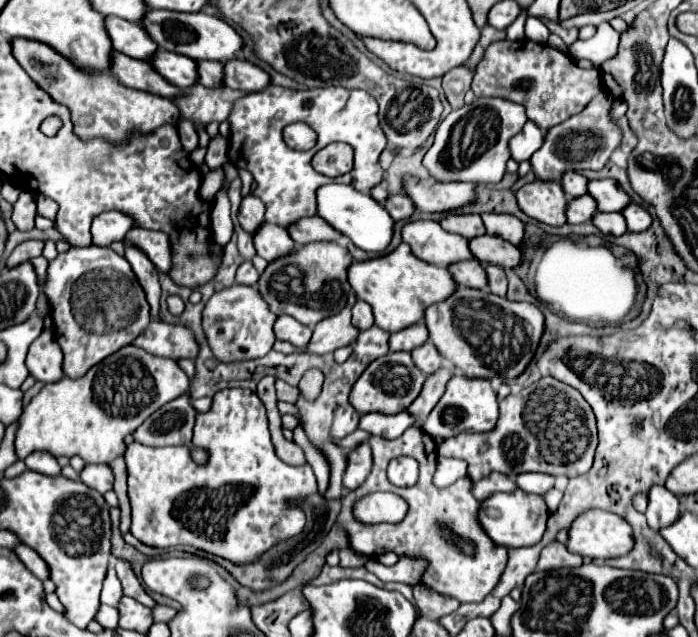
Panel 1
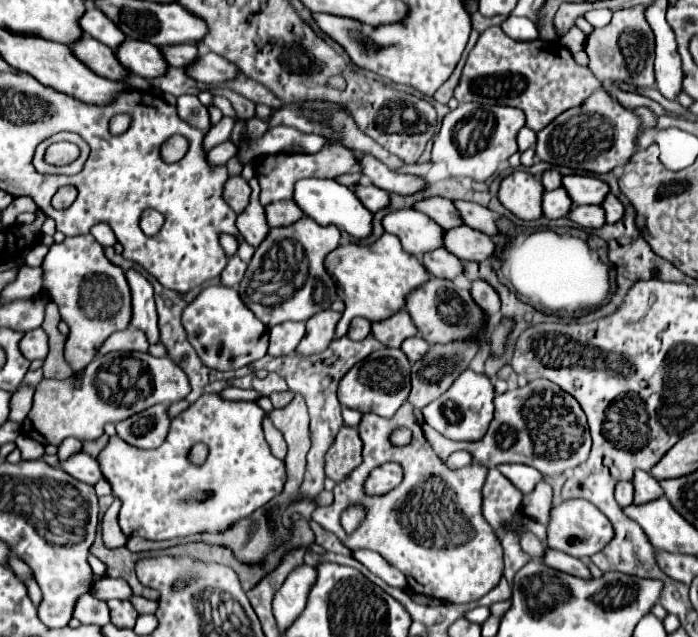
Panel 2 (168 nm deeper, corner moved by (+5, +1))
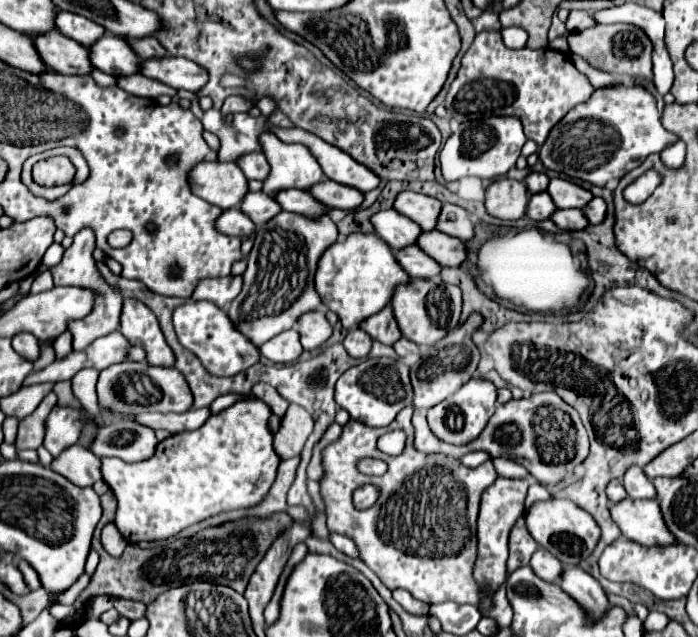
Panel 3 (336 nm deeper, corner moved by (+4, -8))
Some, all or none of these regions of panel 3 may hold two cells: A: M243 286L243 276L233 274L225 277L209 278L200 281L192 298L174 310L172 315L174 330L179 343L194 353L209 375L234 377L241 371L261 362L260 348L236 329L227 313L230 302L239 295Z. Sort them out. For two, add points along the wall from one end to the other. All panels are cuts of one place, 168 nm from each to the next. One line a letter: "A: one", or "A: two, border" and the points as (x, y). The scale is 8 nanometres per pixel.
A: two, border (190, 298), (211, 300), (218, 307), (225, 309)

